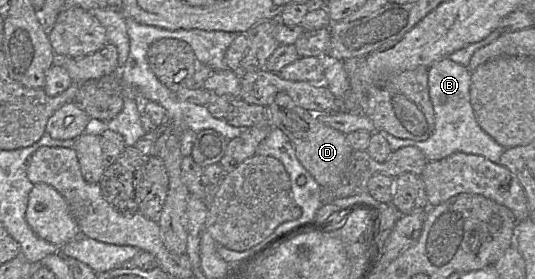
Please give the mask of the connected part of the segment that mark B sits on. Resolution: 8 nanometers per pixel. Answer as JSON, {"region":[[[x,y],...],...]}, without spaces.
{"region":[[[443,58],[428,67],[429,96],[435,115],[435,128],[425,141],[400,139],[387,132],[380,132],[387,140],[392,151],[412,146],[420,149],[428,162],[439,161],[456,152],[481,155],[495,164],[499,164],[506,148],[499,145],[479,126],[470,103],[471,72],[467,67],[448,58]]]}

